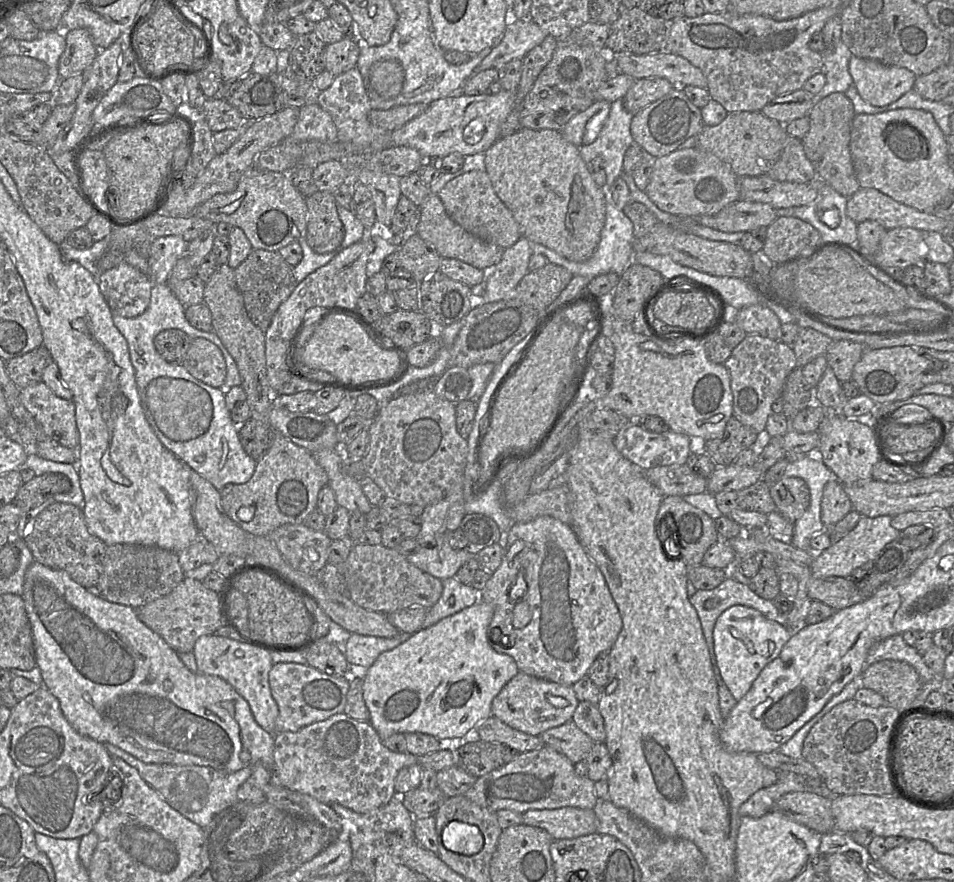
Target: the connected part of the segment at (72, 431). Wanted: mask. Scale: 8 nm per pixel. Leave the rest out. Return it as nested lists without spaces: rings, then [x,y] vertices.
[[[42,380],[22,388],[20,400],[51,441],[78,448],[79,432],[72,400],[58,397]]]

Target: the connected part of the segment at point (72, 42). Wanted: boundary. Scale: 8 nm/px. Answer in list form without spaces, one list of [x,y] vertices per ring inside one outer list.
[[[86,29],[65,32],[66,47],[58,61],[60,79],[83,73],[93,63],[99,53],[90,33]]]

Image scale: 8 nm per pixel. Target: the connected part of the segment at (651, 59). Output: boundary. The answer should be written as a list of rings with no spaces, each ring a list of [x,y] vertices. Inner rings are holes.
[[[667,51],[651,54],[634,55],[616,54],[619,71],[636,80],[660,77],[669,80],[676,88],[697,86],[707,88],[703,72],[687,59]]]

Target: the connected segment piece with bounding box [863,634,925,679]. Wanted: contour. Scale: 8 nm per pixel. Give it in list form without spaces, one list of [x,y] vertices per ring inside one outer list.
[[[902,634],[892,635],[876,643],[866,657],[863,671],[871,664],[885,659],[907,662],[916,669],[922,679],[925,678],[923,655],[914,646],[907,644]]]

